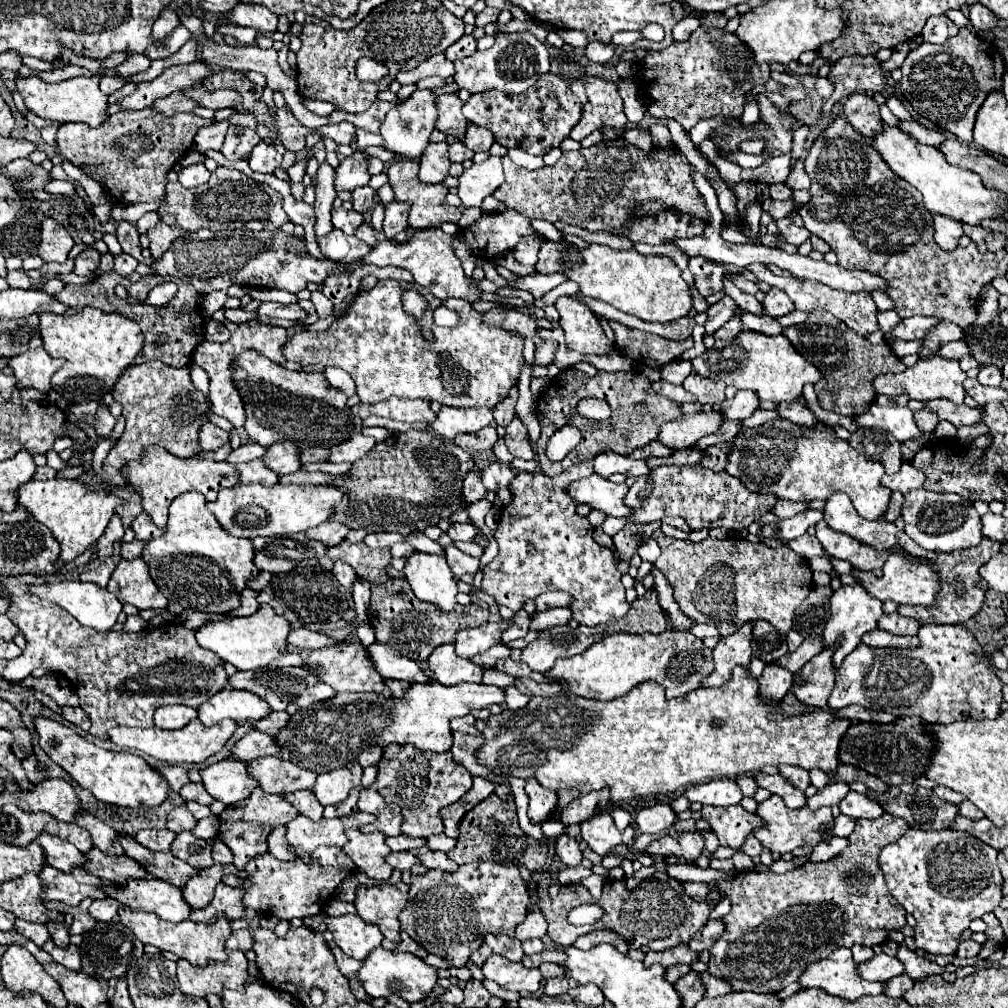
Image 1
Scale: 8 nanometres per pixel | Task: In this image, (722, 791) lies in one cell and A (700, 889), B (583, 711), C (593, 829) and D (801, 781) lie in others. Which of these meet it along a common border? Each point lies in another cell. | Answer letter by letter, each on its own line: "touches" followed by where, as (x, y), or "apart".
A: apart
B: touches (710, 780)
C: apart
D: apart

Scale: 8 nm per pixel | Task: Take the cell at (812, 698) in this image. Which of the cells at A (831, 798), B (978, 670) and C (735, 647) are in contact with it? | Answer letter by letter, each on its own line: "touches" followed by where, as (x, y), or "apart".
A: apart
B: touches (832, 688)
C: apart

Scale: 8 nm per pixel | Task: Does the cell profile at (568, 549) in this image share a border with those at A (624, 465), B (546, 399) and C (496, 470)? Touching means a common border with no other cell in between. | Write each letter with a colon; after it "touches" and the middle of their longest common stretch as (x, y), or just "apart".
A: touches (593, 465)
B: touches (564, 470)
C: touches (513, 479)

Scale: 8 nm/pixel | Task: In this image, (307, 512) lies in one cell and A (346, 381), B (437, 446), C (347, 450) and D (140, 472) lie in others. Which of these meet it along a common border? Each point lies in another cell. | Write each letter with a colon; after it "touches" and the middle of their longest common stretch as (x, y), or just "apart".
A: apart
B: touches (341, 501)
C: apart
D: touches (222, 488)

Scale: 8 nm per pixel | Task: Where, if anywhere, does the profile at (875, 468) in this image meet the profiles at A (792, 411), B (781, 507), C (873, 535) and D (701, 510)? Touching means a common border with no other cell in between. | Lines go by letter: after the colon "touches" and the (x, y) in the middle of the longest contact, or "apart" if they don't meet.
A: touches (800, 425)
B: touches (793, 500)
C: touches (854, 506)
D: touches (748, 486)

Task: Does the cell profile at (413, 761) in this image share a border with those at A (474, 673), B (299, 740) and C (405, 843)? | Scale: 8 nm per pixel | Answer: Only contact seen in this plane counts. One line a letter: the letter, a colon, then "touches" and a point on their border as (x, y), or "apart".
A: apart
B: touches (416, 747)
C: touches (413, 836)

